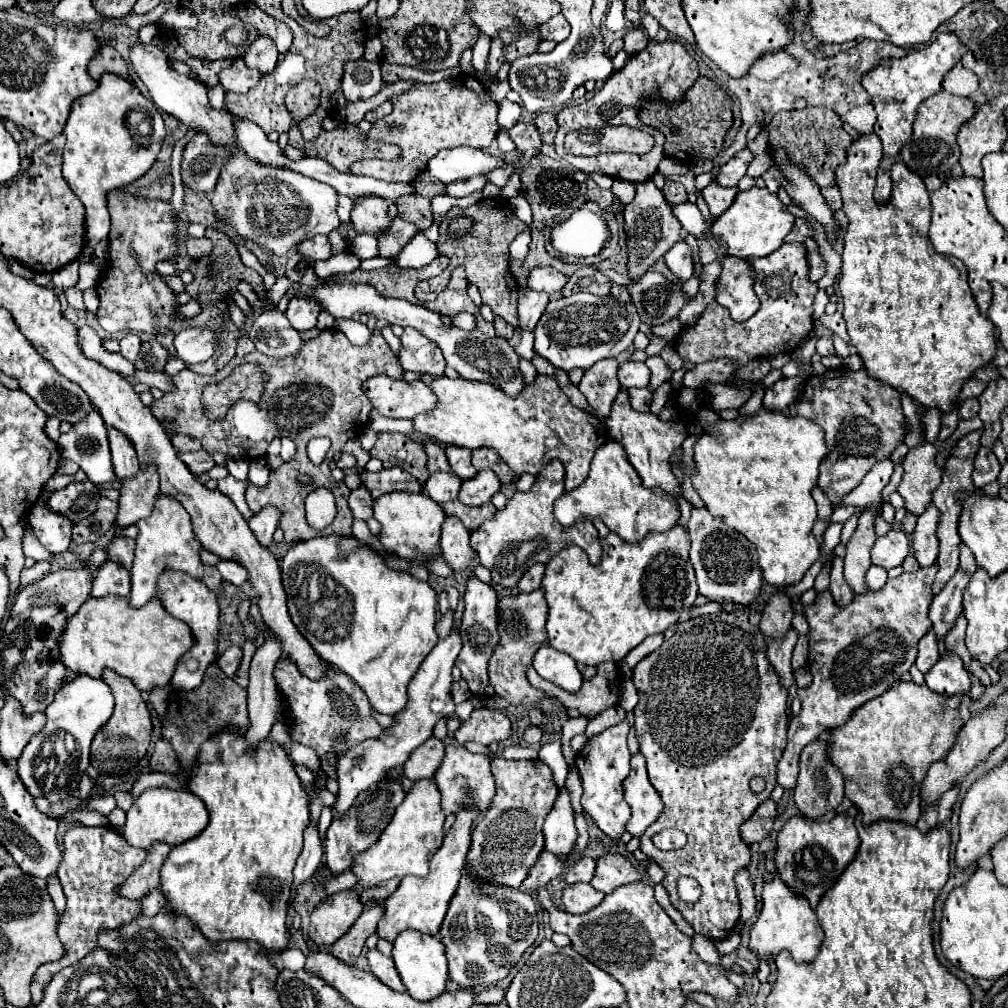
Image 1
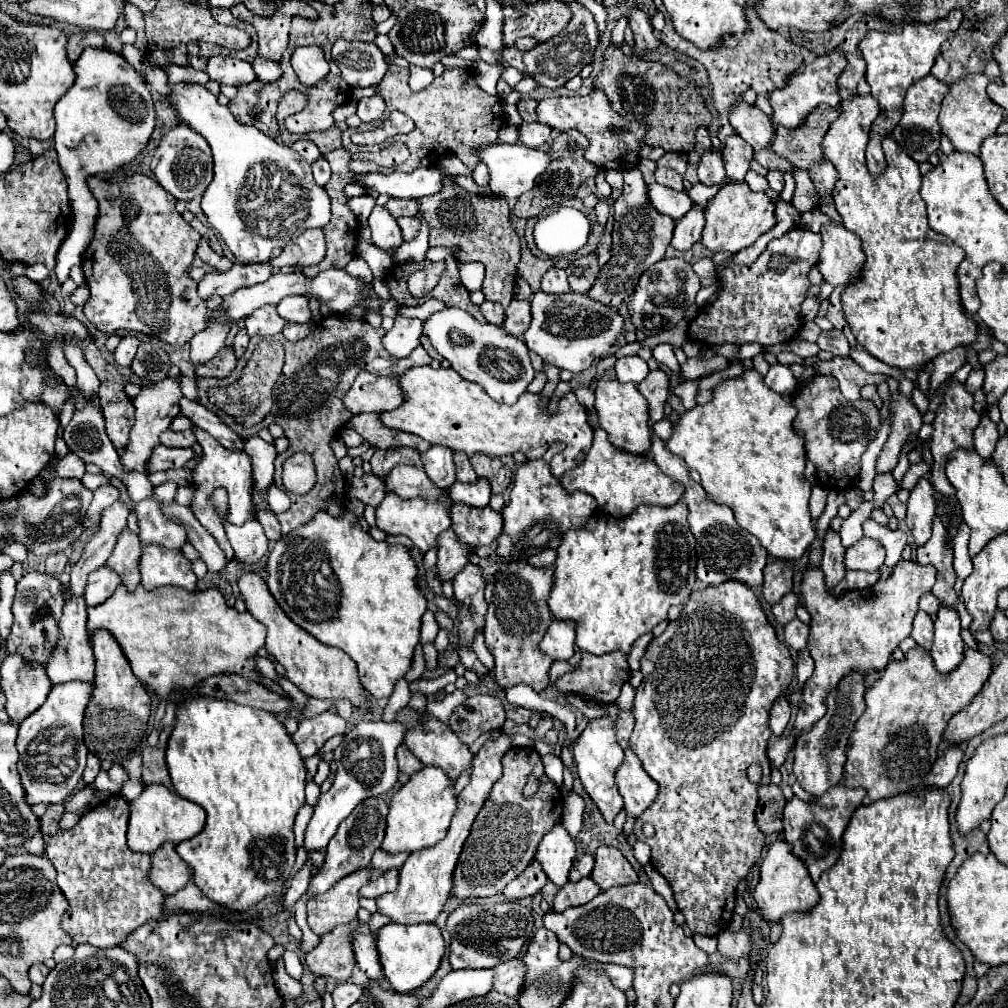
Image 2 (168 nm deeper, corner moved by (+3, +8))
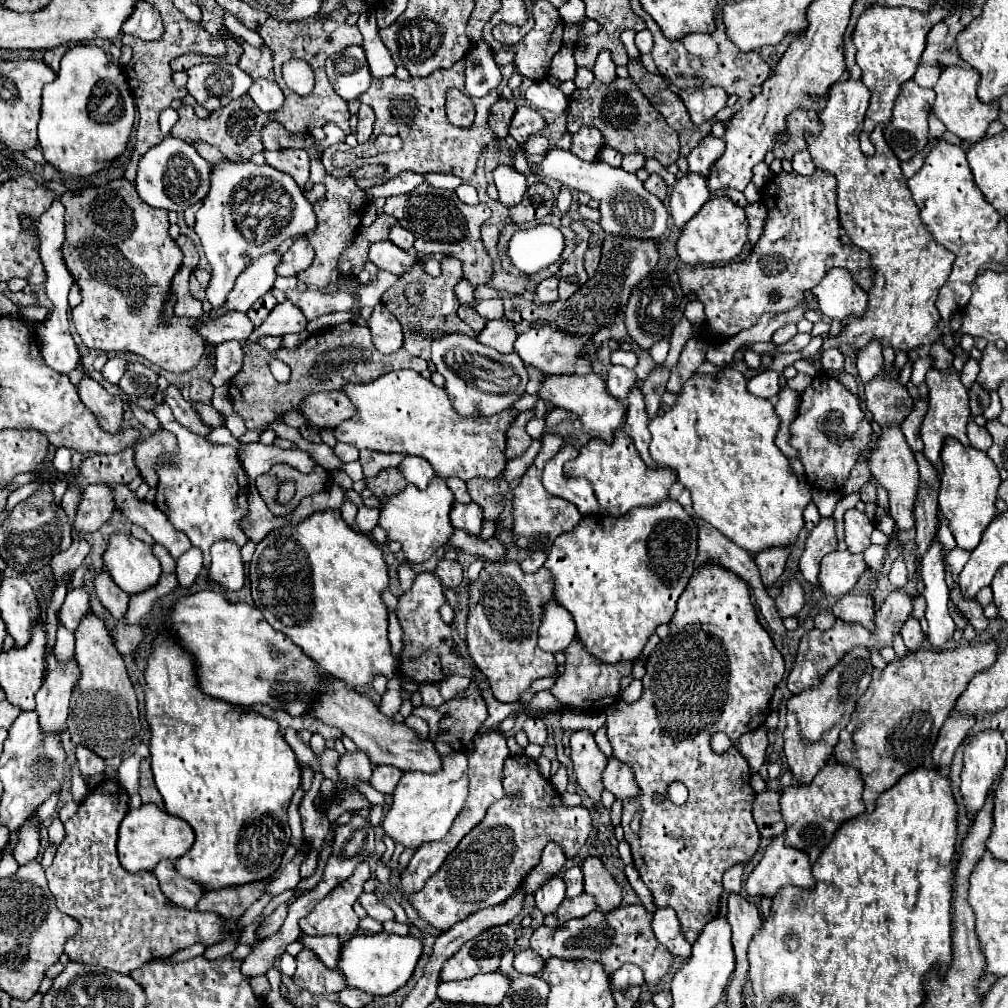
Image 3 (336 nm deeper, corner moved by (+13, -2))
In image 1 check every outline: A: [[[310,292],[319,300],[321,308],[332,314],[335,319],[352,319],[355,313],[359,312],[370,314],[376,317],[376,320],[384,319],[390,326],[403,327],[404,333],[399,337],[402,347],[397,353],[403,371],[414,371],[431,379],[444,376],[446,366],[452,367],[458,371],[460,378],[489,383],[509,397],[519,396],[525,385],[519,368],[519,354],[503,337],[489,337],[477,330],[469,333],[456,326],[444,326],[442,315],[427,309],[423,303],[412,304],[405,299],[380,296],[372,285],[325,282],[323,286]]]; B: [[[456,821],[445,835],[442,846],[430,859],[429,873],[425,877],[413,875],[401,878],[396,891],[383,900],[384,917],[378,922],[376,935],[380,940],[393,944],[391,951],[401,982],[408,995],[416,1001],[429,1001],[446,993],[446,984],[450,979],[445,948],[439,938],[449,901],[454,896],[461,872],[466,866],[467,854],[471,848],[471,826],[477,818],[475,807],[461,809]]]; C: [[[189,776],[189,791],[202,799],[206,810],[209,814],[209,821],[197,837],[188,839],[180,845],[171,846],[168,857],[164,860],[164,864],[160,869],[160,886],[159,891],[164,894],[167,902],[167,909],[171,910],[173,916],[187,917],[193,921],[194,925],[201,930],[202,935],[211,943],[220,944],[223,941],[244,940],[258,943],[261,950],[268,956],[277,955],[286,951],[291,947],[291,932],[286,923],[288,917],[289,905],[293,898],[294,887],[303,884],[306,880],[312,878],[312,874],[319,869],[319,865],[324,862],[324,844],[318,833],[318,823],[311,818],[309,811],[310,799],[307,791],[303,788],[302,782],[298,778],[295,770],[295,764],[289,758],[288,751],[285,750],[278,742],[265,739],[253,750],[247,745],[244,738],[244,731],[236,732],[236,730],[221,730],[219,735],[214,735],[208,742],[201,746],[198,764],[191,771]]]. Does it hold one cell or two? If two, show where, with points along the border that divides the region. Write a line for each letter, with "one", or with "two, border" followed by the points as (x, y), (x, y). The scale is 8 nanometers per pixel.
A: two, border (404, 328), (406, 326), (417, 328), (431, 339), (439, 347), (447, 365)
B: two, border (437, 937), (417, 929), (407, 929), (393, 941), (393, 944)
C: two, border (311, 818), (303, 828), (302, 848), (293, 866), (292, 884), (294, 886)

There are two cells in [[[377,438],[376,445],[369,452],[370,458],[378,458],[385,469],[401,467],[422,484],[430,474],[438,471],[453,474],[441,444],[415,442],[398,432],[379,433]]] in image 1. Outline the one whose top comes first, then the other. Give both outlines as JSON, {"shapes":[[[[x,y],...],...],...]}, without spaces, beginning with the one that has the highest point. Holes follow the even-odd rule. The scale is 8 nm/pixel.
{"shapes":[[[[398,432],[379,433],[378,441],[369,452],[370,458],[378,458],[385,469],[401,467],[410,475],[425,483],[430,476],[427,454],[421,442],[415,442]]],[[[421,442],[427,454],[427,469],[429,473],[438,471],[453,474],[445,454],[445,448],[441,444],[431,444],[431,442]]]]}

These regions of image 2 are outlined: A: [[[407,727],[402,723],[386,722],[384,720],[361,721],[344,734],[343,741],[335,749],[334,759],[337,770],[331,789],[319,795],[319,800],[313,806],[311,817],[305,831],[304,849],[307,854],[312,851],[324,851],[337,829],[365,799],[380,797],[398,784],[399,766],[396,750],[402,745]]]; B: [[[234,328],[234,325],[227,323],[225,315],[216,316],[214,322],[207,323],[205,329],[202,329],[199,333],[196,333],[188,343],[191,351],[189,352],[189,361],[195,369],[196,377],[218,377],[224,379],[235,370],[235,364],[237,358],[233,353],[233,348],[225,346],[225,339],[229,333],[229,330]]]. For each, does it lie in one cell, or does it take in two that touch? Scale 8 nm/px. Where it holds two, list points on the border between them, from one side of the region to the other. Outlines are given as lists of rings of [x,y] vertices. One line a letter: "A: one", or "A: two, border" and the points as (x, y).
A: one
B: two, border (225, 346), (215, 356), (196, 368)

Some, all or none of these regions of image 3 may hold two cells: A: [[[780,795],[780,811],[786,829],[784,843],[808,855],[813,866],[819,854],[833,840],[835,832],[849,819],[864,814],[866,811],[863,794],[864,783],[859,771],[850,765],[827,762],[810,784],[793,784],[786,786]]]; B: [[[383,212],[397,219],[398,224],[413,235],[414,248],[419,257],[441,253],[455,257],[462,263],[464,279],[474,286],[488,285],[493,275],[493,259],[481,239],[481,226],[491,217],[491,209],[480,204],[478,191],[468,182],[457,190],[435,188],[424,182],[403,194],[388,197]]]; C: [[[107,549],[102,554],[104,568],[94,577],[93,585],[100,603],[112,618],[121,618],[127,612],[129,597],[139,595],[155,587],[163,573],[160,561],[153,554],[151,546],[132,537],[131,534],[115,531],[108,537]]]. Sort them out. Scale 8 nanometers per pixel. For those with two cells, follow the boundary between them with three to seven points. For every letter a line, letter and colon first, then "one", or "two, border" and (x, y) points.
A: one
B: two, border (455, 190), (454, 193), (466, 204), (479, 204)
C: two, border (105, 567), (112, 580), (129, 596)

